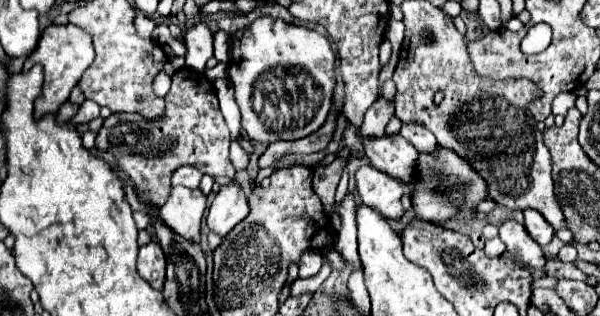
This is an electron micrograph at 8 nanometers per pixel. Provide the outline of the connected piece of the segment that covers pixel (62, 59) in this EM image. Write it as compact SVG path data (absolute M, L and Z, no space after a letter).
M50 24L38 42L38 48L34 50L32 56L26 58L22 72L28 72L34 64L40 64L44 68L44 84L42 84L42 94L40 98L34 102L34 116L36 118L44 118L48 114L56 114L58 108L68 100L70 90L78 84L80 76L84 74L84 70L92 64L94 60L94 48L92 48L92 38L88 32L84 32L82 28L74 26L74 24Z

